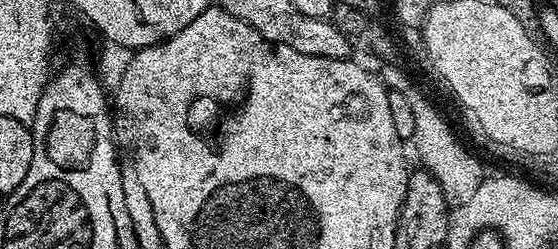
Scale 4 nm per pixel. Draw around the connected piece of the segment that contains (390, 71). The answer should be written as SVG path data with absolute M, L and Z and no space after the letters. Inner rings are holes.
M385 64L379 70L378 76L389 89L396 89L406 99L410 99L410 107L414 110L414 146L420 152L419 164L434 175L434 179L442 187L444 198L448 200L449 206L455 207L467 203L473 198L474 191L478 190L480 184L486 178L486 172L480 161L456 138L454 130L448 126L448 121L424 98L424 93L400 70L399 64Z

